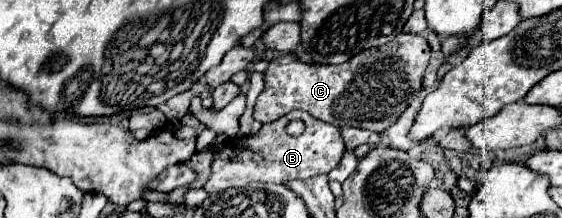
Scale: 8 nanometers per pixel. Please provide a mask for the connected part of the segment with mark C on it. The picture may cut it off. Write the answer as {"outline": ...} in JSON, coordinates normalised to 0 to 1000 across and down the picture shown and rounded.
{"outline":[[[712,151],[705,161],[705,179],[680,216],[651,225],[609,298],[544,298],[527,280],[527,261],[520,252],[502,252],[484,271],[470,326],[470,417],[456,454],[452,546],[463,564],[484,564],[523,500],[537,500],[552,518],[559,546],[569,546],[598,583],[641,583],[680,610],[690,573],[698,573],[708,546],[712,509],[719,509],[733,445],[747,417],[762,280],[765,206],[754,170],[730,151]]]}

